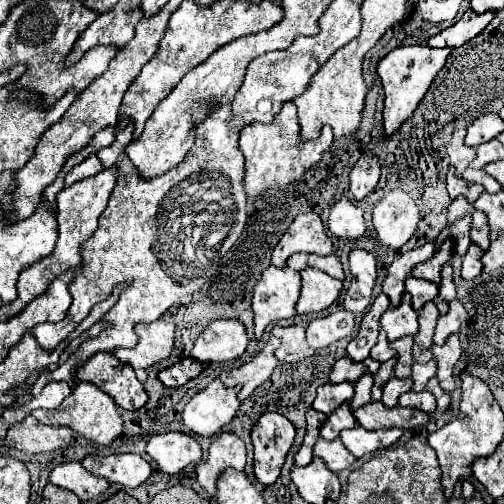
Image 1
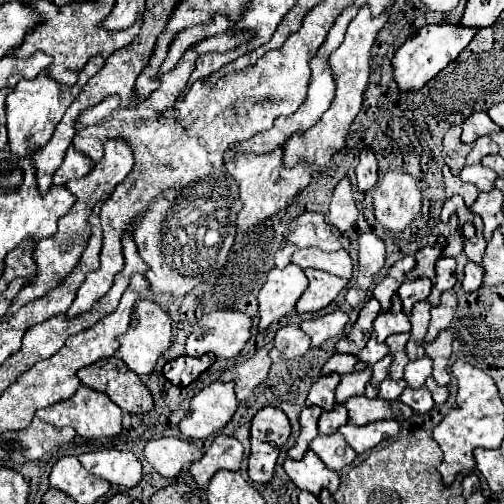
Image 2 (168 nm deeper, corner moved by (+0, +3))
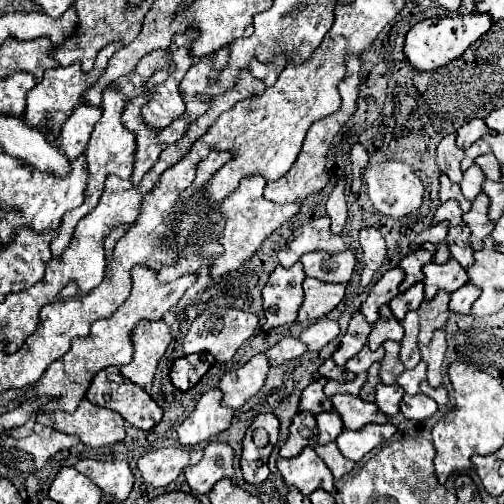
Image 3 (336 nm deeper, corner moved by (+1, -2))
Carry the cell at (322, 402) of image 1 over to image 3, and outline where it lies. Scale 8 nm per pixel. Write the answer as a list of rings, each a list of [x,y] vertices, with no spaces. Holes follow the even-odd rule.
[[[320,377],[318,381],[312,381],[304,389],[304,393],[300,397],[300,411],[310,411],[310,413],[318,415],[318,413],[324,413],[324,411],[330,411],[332,409],[332,401],[322,391],[326,383],[328,381],[324,377]]]

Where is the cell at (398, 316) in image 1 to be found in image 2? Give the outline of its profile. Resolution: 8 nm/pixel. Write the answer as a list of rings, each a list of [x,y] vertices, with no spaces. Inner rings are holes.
[[[395,296],[391,300],[393,300],[391,308],[387,312],[381,312],[373,322],[373,328],[375,328],[375,334],[377,334],[379,342],[385,342],[385,338],[391,336],[391,334],[399,334],[399,332],[409,332],[411,330],[409,316],[403,314],[399,298]]]

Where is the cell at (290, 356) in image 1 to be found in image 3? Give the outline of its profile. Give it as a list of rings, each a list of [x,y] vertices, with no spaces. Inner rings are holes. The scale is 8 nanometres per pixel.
[[[284,337],[276,345],[272,345],[266,351],[266,355],[270,359],[270,365],[282,365],[282,363],[286,363],[290,359],[300,357],[304,351],[306,351],[306,345],[298,337]]]

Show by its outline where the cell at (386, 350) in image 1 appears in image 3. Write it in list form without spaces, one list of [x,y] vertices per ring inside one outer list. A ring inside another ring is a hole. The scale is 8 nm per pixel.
[[[366,345],[356,357],[352,357],[352,359],[346,363],[346,369],[352,371],[352,373],[362,373],[362,371],[368,371],[372,363],[382,361],[382,359],[384,359],[384,349],[382,349],[382,347],[376,349],[376,351],[370,351],[368,345]]]

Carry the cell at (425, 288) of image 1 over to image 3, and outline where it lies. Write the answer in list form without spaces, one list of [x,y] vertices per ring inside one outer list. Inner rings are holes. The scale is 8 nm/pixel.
[[[416,283],[416,285],[412,285],[408,291],[396,295],[388,305],[390,305],[394,317],[396,317],[398,321],[402,321],[404,315],[406,315],[410,309],[418,309],[422,301],[424,301],[424,283]]]

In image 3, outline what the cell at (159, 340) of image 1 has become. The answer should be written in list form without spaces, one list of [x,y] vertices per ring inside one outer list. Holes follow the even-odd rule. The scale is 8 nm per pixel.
[[[142,321],[136,323],[130,341],[134,343],[132,363],[122,365],[120,371],[132,383],[146,387],[152,383],[160,357],[170,345],[170,327],[164,321]]]

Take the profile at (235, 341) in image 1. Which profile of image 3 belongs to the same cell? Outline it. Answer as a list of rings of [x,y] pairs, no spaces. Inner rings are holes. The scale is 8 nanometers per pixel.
[[[214,307],[214,309],[206,309],[202,315],[198,315],[186,337],[184,337],[184,355],[190,355],[190,353],[210,353],[214,355],[216,361],[220,363],[228,363],[234,353],[238,351],[238,347],[248,339],[252,337],[254,329],[258,325],[258,317],[252,315],[252,313],[246,313],[246,311],[240,311],[240,309],[232,309],[232,307]]]

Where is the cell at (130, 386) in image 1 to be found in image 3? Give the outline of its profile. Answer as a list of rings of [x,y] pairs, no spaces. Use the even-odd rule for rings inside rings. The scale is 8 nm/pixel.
[[[106,367],[102,369],[90,383],[86,391],[86,399],[98,407],[108,407],[112,411],[118,411],[126,423],[138,427],[138,429],[152,429],[162,419],[162,409],[152,401],[152,397],[138,385],[134,385],[130,379],[126,379],[118,367]]]

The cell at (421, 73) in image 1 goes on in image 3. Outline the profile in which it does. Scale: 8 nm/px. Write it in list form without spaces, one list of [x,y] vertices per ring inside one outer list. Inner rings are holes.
[[[472,13],[472,15],[458,15],[458,17],[436,17],[436,19],[426,19],[414,25],[404,43],[404,55],[408,63],[416,71],[434,71],[442,65],[448,65],[450,61],[458,59],[480,35],[484,35],[492,25],[490,15],[484,13]]]

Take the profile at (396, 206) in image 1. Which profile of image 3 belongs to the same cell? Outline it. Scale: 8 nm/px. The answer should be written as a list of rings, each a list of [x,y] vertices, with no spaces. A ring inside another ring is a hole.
[[[382,161],[364,171],[368,197],[380,215],[400,219],[422,205],[424,185],[406,163]]]

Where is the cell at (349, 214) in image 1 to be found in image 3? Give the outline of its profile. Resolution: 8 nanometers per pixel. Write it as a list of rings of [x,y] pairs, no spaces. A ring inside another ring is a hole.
[[[338,179],[334,191],[330,193],[328,197],[328,203],[326,203],[326,211],[328,211],[328,217],[332,221],[332,231],[334,233],[342,233],[344,225],[346,225],[346,195],[344,195],[344,187],[346,187],[346,179]]]

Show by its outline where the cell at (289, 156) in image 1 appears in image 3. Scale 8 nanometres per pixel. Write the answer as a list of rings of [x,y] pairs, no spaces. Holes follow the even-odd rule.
[[[252,175],[250,179],[242,179],[242,183],[238,185],[236,191],[230,193],[230,197],[226,197],[222,201],[220,211],[228,217],[220,243],[224,245],[224,253],[214,257],[210,275],[212,281],[218,281],[222,275],[238,269],[246,259],[250,259],[254,255],[254,251],[262,245],[262,241],[274,231],[278,229],[284,221],[288,221],[290,217],[294,217],[300,209],[300,203],[286,203],[286,205],[278,205],[278,203],[270,203],[268,199],[264,199],[262,191],[264,191],[264,179],[262,175]]]

